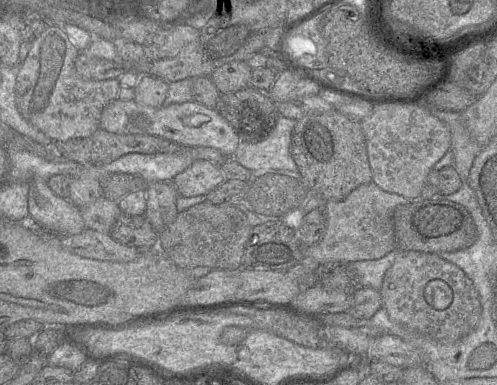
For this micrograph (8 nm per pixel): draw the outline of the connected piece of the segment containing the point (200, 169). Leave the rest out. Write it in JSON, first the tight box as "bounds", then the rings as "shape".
{"bounds":[173,159,225,197],"shape":[[[198,159],[177,174],[173,183],[178,195],[194,197],[209,193],[225,180],[221,167],[208,160]]]}

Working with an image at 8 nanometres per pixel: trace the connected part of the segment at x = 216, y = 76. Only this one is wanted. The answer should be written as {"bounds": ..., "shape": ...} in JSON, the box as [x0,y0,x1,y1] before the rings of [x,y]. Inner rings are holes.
{"bounds":[210,61,252,94],"shape":[[[233,61],[216,68],[210,75],[221,94],[250,86],[252,68],[244,61]]]}

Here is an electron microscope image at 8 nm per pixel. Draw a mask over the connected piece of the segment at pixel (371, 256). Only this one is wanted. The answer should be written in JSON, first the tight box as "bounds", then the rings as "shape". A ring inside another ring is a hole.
{"bounds":[302,182,407,264],"shape":[[[369,182],[354,189],[345,199],[326,200],[327,227],[322,239],[311,247],[302,245],[302,257],[310,257],[317,264],[326,262],[354,263],[377,260],[397,249],[393,216],[395,209],[406,204],[407,198],[386,192]]]}

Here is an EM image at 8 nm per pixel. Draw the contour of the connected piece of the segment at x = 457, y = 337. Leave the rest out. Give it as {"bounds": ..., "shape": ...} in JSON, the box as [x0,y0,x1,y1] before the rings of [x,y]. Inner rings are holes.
{"bounds":[380,251,481,348],"shape":[[[400,251],[384,276],[380,293],[382,307],[393,321],[410,332],[431,340],[438,348],[460,341],[474,330],[481,316],[479,294],[472,280],[457,265],[434,253]]]}

